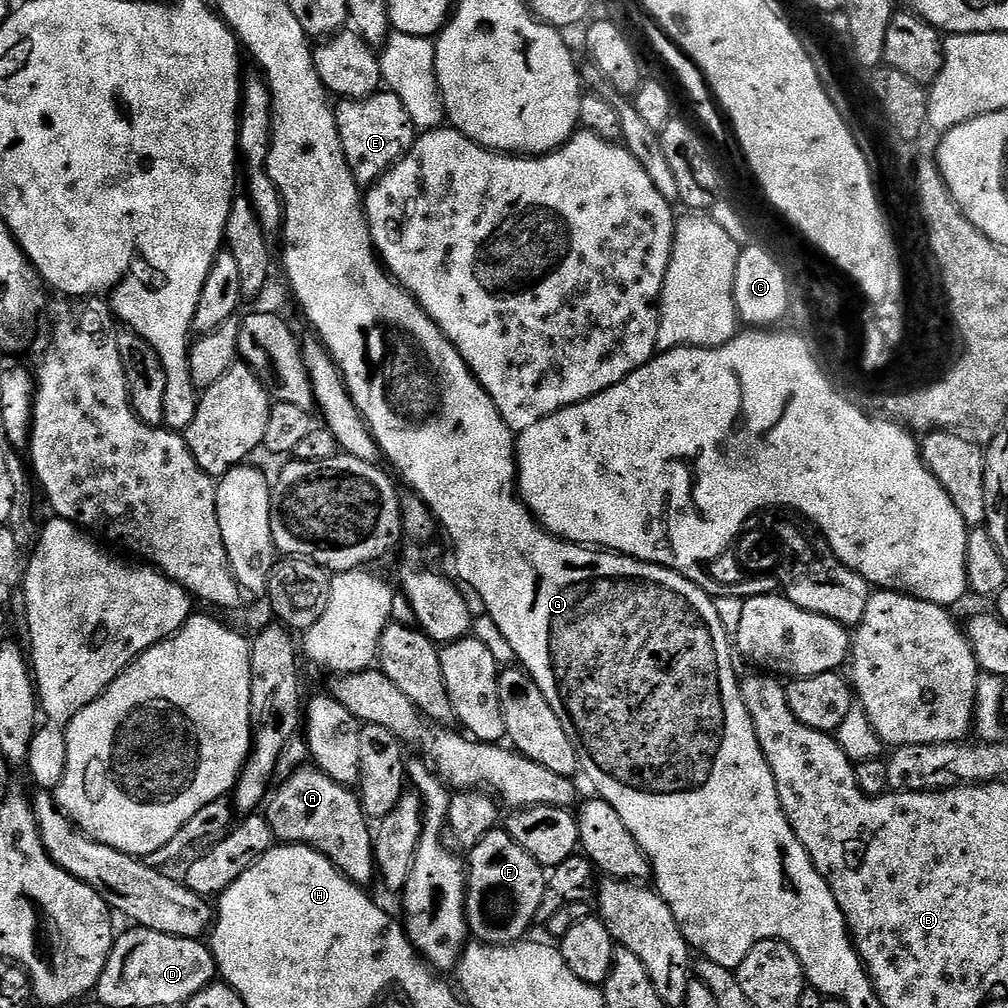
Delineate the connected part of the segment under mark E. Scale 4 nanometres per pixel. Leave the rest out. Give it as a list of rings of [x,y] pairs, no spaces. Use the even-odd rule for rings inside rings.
[[[377,90],[371,96],[361,100],[341,99],[335,105],[334,111],[342,150],[346,154],[346,162],[354,174],[354,182],[364,190],[377,184],[412,149],[412,144],[418,135],[418,129],[414,126],[410,114],[406,114],[406,106],[402,106],[402,98],[398,98],[398,94],[387,90]]]

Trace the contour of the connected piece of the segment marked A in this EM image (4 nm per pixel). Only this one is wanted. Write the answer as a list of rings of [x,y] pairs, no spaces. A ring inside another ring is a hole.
[[[307,767],[298,769],[284,781],[281,779],[280,789],[278,784],[267,797],[266,815],[270,830],[280,844],[307,844],[315,852],[322,853],[353,884],[368,886],[377,875],[376,852],[372,840],[364,840],[364,831],[370,828],[370,821],[362,810],[359,795],[334,782],[334,778],[319,768]]]

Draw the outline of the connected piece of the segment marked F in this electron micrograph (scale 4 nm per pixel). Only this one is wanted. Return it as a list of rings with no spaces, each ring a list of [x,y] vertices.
[[[506,830],[487,832],[466,856],[464,912],[468,915],[469,933],[489,946],[519,944],[529,935],[528,927],[536,924],[545,879],[545,869]]]

